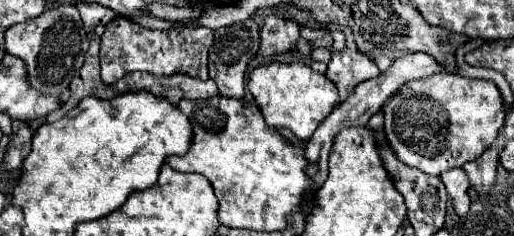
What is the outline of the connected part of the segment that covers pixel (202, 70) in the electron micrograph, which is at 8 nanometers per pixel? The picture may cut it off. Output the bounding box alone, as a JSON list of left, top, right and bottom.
[100,18,214,82]

